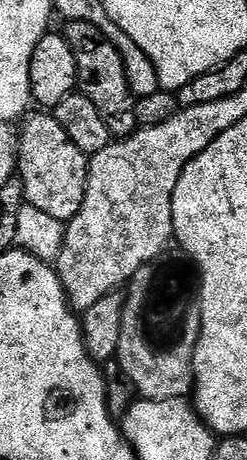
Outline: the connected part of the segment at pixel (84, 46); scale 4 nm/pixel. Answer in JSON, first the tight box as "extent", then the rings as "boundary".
{"extent":[64,21,139,139],"boundary":[[[66,21],[64,35],[68,39],[68,47],[72,47],[72,55],[76,55],[76,71],[78,72],[78,89],[88,98],[104,123],[108,123],[111,138],[121,139],[131,137],[139,128],[136,117],[136,107],[139,98],[130,92],[128,75],[124,71],[124,59],[116,47],[100,31],[100,27],[92,27],[92,23],[83,21]]]}

